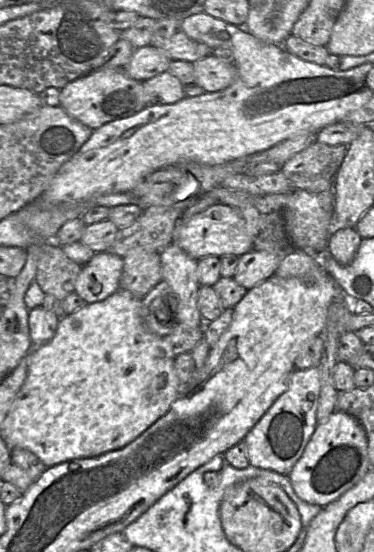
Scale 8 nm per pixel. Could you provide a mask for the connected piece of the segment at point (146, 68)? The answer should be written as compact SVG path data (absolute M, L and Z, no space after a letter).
M148 45L136 48L124 69L133 79L144 82L167 71L171 61L165 52Z

